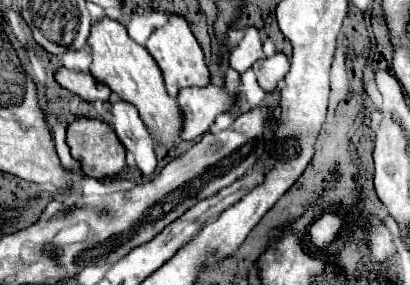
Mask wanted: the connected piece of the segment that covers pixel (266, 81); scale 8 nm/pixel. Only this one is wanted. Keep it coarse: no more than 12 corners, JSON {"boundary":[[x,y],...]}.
{"boundary":[[278,51],[252,65],[266,93],[288,73],[288,57]]}

